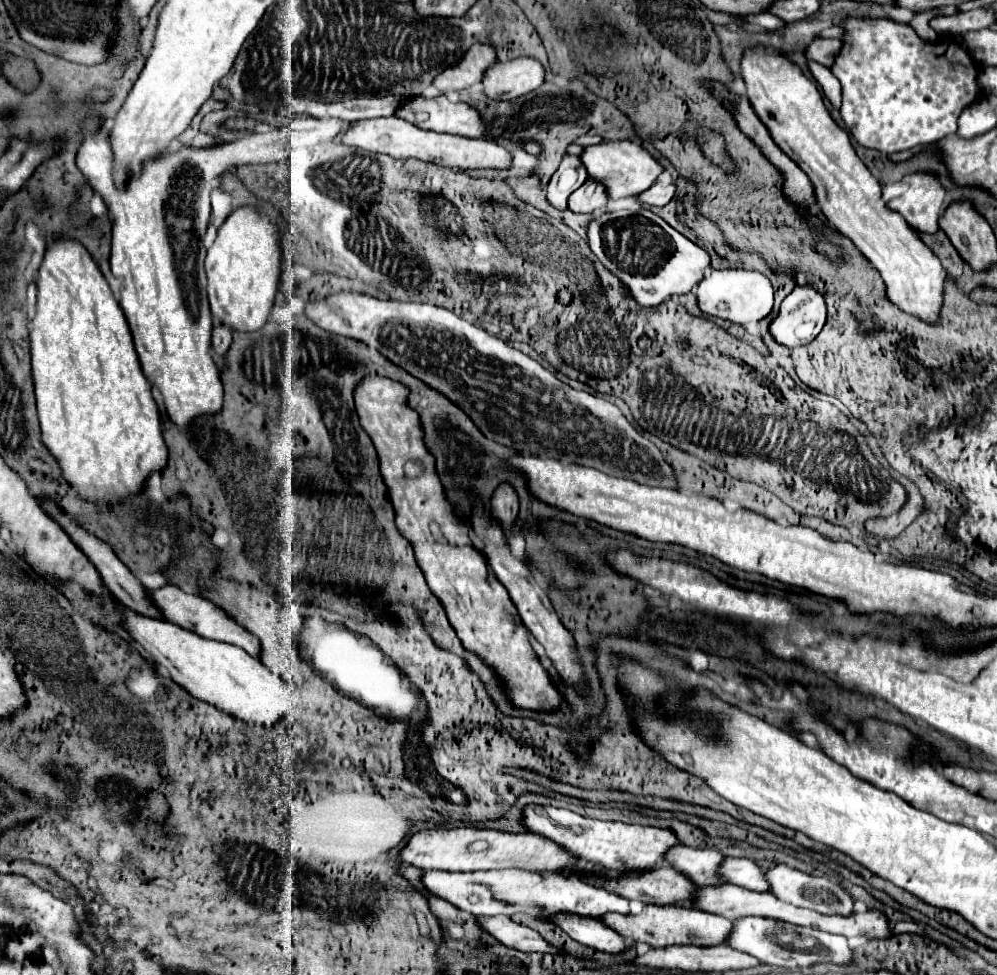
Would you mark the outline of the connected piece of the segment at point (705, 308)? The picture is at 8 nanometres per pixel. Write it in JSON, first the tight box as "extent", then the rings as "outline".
{"extent":[697,269,773,323],"outline":[[[705,269],[703,279],[697,285],[697,303],[705,315],[729,319],[733,323],[755,323],[769,315],[773,307],[773,287],[771,281],[757,271],[745,269]]]}

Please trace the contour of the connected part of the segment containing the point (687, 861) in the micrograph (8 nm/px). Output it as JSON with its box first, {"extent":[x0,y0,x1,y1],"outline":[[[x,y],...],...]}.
{"extent":[663,845,725,885],"outline":[[[685,845],[669,847],[667,855],[663,855],[663,861],[671,867],[675,867],[679,873],[687,875],[695,885],[719,885],[725,883],[715,875],[715,867],[719,865],[719,859],[723,855],[719,851],[711,849],[691,849]]]}

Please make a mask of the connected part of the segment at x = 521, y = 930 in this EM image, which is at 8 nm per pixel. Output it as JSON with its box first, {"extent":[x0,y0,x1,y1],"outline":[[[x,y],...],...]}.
{"extent":[475,915,559,953],"outline":[[[479,915],[479,917],[475,917],[475,921],[481,927],[481,931],[489,933],[491,937],[495,937],[499,943],[503,943],[507,947],[527,951],[527,953],[529,951],[551,951],[551,953],[559,951],[557,947],[551,947],[549,943],[545,943],[537,931],[515,923],[507,915],[497,915],[497,917]]]}

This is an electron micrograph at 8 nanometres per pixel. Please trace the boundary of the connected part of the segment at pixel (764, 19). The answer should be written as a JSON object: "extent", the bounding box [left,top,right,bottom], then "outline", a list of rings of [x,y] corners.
{"extent":[747,13,787,29],"outline":[[[759,13],[759,15],[747,15],[747,21],[753,23],[753,25],[761,25],[765,29],[781,29],[785,27],[787,23],[779,17],[775,17],[773,13]]]}

